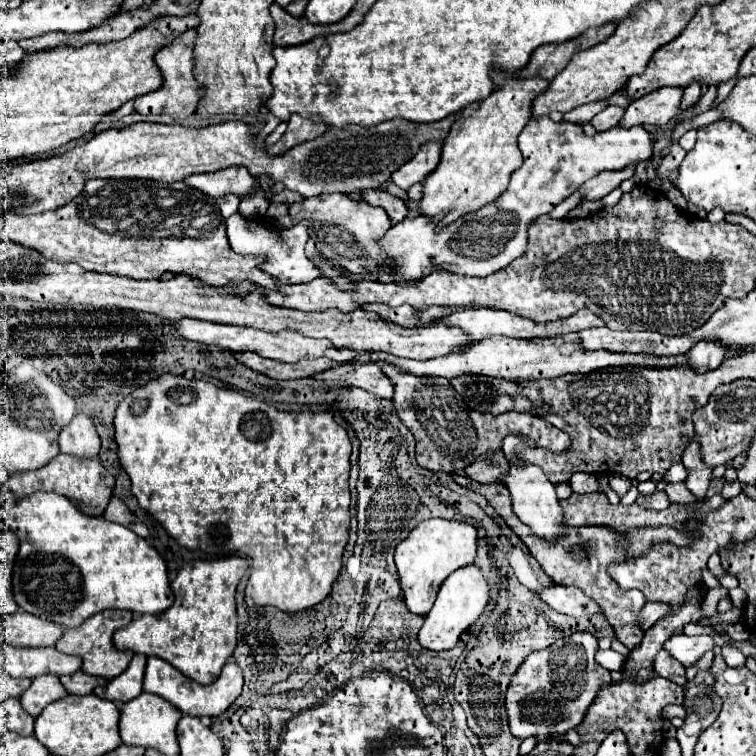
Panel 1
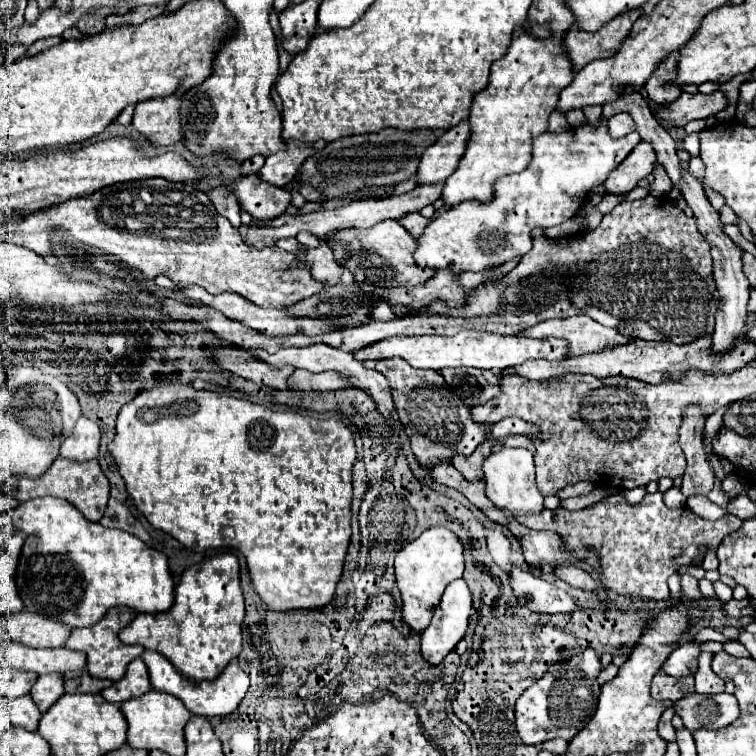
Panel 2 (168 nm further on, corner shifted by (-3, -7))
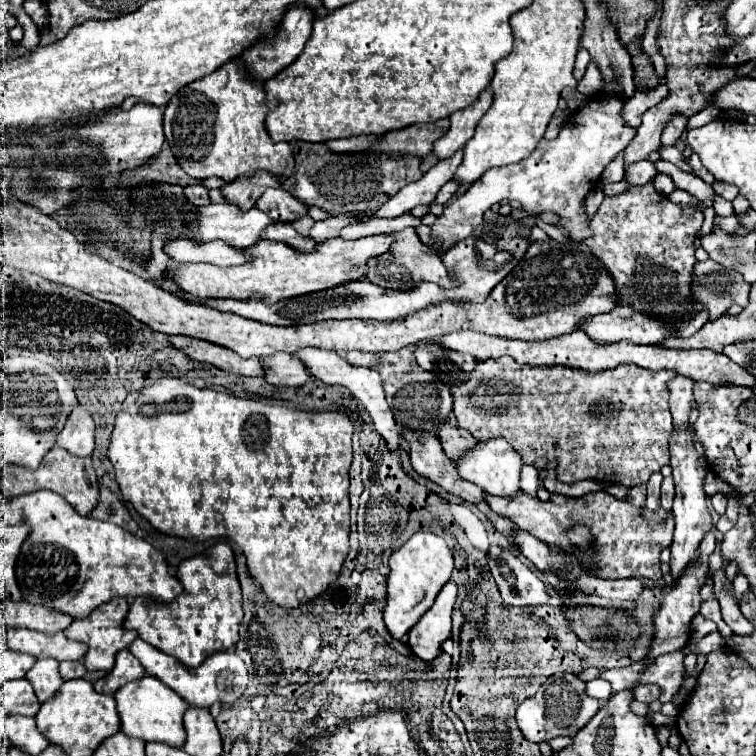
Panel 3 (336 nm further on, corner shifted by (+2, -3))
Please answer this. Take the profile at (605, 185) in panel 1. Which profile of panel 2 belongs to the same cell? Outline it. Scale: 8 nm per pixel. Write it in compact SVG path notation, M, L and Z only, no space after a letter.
M642 140L640 146L636 146L636 150L632 150L632 154L608 176L608 180L604 182L606 192L616 196L628 194L632 188L636 188L636 184L642 178L646 178L652 172L654 160L656 154L652 146L648 146L648 142Z

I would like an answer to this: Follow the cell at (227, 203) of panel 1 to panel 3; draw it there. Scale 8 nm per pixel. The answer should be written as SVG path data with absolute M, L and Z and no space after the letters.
M201 184L185 188L185 198L191 200L193 206L205 206L205 204L209 204L209 196L207 194L209 194L209 190L205 186L201 186Z

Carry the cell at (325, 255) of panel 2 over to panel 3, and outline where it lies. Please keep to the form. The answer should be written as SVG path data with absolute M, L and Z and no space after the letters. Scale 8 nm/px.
M275 222L267 230L263 230L261 240L285 242L285 244L289 244L293 248L299 248L299 250L313 250L315 248L315 242L311 238L299 236L291 224L283 224L283 222Z

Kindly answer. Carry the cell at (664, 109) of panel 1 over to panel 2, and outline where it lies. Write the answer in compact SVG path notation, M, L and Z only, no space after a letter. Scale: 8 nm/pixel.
M716 90L712 94L688 94L682 92L678 100L668 102L668 104L658 104L656 106L656 118L666 124L666 126L686 126L690 120L696 118L708 118L710 114L718 114L720 110L724 110L728 104L726 96Z

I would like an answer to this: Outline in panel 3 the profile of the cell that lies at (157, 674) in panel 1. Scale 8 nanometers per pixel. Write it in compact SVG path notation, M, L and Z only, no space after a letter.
M137 638L129 650L133 652L133 656L143 664L145 672L149 676L155 676L157 680L165 682L171 690L175 690L183 700L187 700L191 706L199 706L199 708L211 708L211 704L215 702L221 702L221 704L233 704L235 700L241 698L241 694L245 692L247 688L247 682L249 682L249 674L247 674L247 668L243 664L243 660L227 650L227 652L217 652L213 654L211 658L207 658L201 666L197 666L195 670L183 666L177 658L169 656L169 654L163 654L161 650L153 648L151 644L143 642L141 638Z

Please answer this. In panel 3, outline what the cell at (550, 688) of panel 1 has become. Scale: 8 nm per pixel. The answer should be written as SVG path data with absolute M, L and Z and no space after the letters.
M577 674L547 678L539 692L517 708L517 724L529 742L549 742L557 736L575 736L599 710L599 702L585 694L585 682Z

